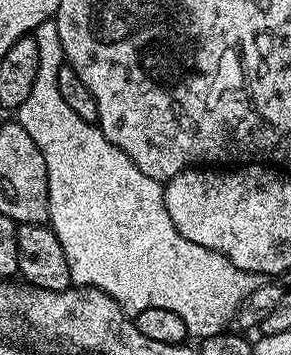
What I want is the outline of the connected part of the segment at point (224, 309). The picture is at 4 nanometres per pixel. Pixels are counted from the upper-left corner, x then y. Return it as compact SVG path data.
M47 18L32 35L40 50L40 74L36 74L32 91L16 110L16 123L28 130L32 142L36 142L36 146L40 146L40 154L44 154L48 174L48 226L56 238L60 238L60 246L64 246L71 285L100 289L128 314L149 308L172 310L172 314L180 314L190 338L221 333L231 325L240 302L261 286L263 277L257 272L240 270L216 250L188 242L188 238L172 226L172 218L168 218L168 210L164 206L163 181L148 178L148 174L144 174L144 170L140 170L136 162L124 154L124 150L108 142L97 124L84 122L84 118L75 114L68 107L68 102L64 102L60 90L56 90L56 74L64 62L57 19Z

